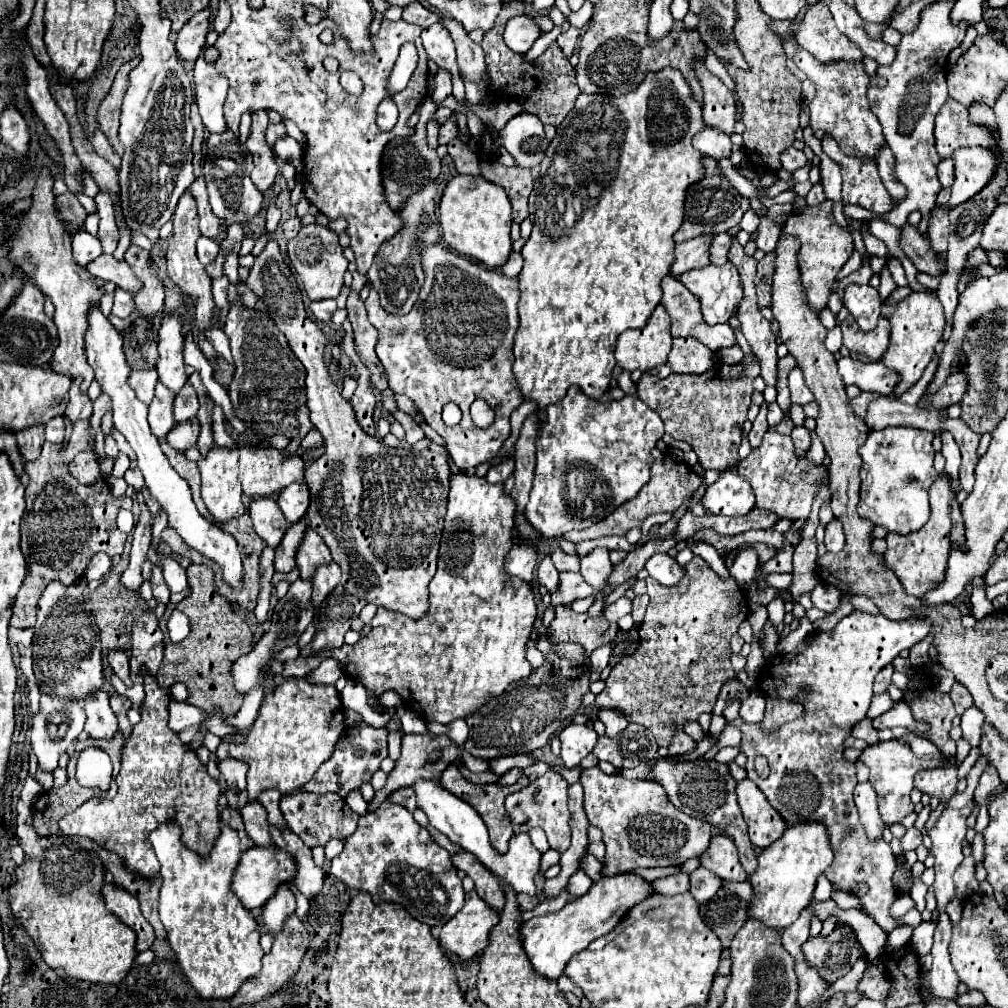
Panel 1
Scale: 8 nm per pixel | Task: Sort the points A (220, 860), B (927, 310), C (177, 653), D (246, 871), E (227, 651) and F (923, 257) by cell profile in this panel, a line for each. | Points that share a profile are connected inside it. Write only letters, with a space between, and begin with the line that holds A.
A
B
C E
D
F

